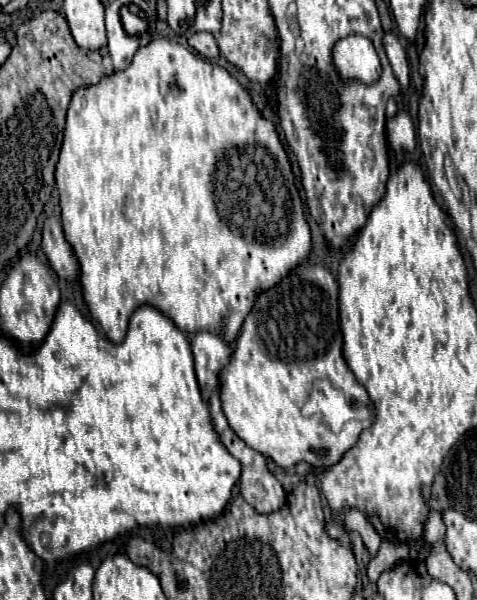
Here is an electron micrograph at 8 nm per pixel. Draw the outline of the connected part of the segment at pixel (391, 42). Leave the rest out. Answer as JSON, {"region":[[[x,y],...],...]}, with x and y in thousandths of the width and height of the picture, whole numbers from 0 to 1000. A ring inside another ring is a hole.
{"region":[[[807,55],[803,78],[807,78],[807,88],[816,95],[816,105],[824,112],[824,122],[832,128],[832,135],[841,135],[841,145],[849,148],[853,138],[857,138],[857,108],[853,108],[853,95],[849,95],[849,85],[845,85],[832,58],[828,55]]]}

